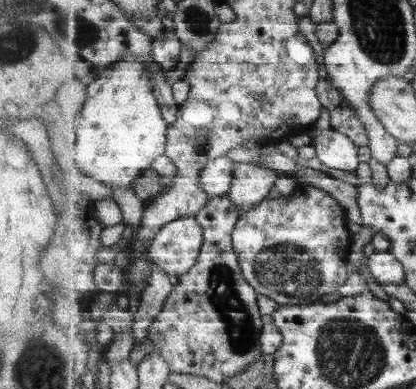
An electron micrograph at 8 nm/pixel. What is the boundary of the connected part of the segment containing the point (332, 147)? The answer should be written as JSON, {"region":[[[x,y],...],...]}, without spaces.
{"region":[[[325,106],[318,124],[312,128],[316,134],[319,160],[327,167],[345,172],[356,172],[361,163],[360,148],[350,135],[341,133],[332,125],[331,111]]]}

